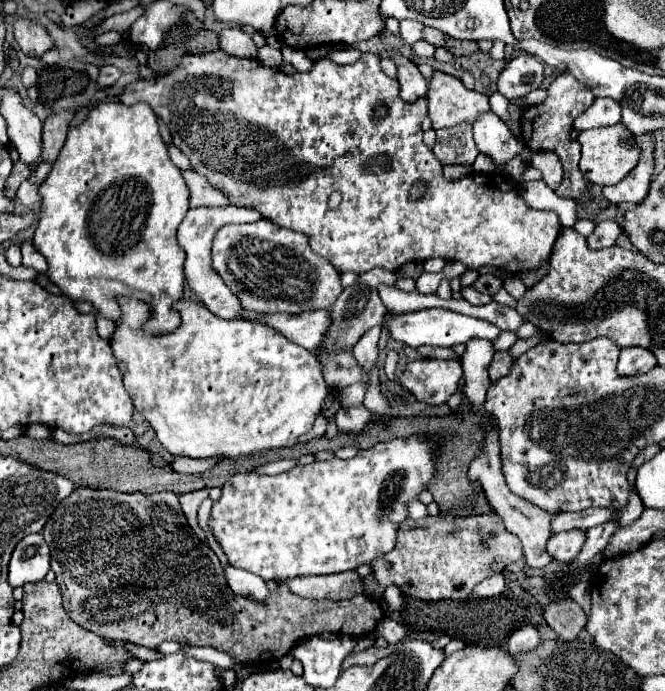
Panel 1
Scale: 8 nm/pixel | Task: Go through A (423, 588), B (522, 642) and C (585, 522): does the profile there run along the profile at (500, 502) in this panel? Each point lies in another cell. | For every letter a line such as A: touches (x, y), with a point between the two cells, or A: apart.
A: touches (511, 533)
B: apart
C: touches (550, 524)

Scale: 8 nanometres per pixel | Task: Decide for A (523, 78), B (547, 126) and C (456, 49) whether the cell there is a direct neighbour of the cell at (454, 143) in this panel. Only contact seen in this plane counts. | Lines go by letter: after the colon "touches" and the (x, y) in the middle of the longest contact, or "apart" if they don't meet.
A: apart
B: apart
C: apart

